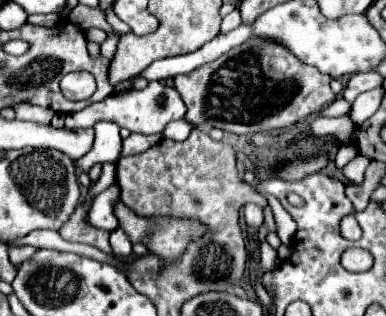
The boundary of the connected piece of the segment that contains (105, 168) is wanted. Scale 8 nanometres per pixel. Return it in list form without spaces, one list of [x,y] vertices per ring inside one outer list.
[[[102,165],[102,176],[94,185],[94,188],[89,188],[88,196],[86,198],[90,198],[90,196],[94,196],[94,194],[100,194],[104,188],[108,188],[113,183],[115,183],[116,177],[116,166],[115,165]]]

